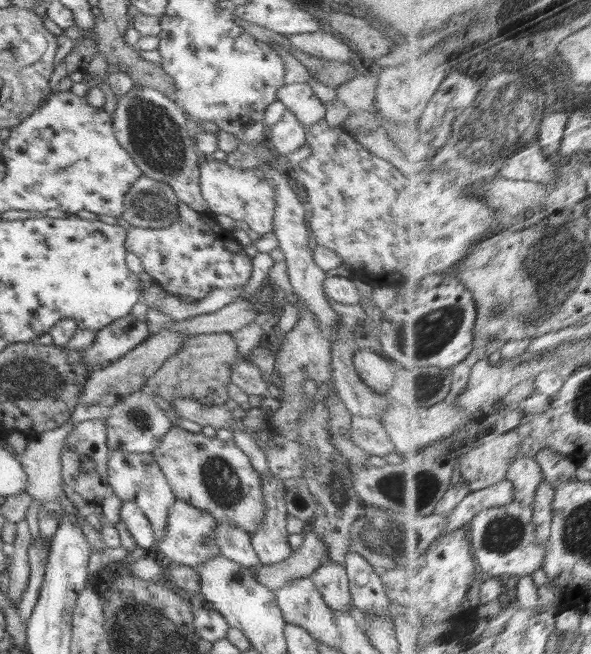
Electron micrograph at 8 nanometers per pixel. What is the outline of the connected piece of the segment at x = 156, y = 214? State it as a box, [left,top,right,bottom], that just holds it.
[122,176,179,228]

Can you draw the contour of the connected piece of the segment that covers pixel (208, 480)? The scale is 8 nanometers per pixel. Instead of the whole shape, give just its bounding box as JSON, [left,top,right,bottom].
[151,424,265,535]

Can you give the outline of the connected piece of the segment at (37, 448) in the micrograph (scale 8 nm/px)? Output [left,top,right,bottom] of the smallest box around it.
[17,422,77,514]

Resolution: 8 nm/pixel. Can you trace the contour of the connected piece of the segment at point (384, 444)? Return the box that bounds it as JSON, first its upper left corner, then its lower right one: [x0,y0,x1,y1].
[350,416,395,458]

